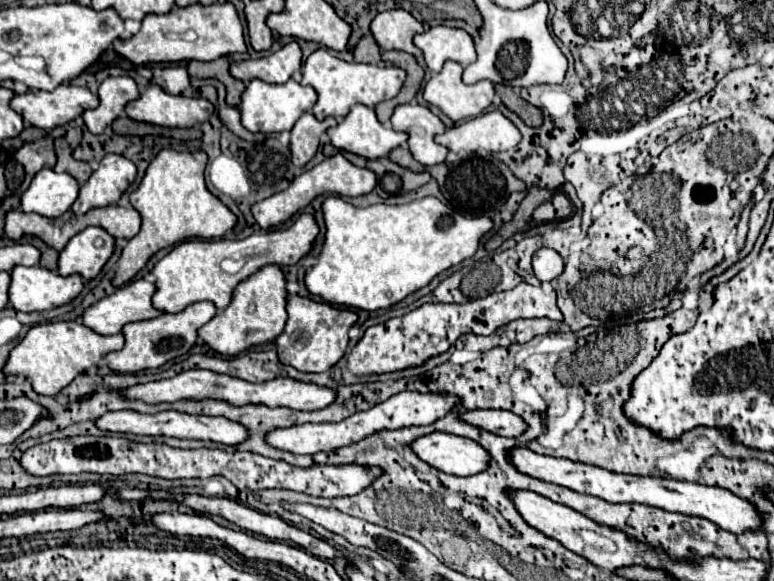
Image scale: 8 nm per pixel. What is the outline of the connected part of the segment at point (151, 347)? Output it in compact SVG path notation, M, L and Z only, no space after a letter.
M193 302L177 314L161 314L153 320L127 324L121 330L121 334L125 336L125 346L119 352L109 352L105 356L105 360L107 360L109 368L119 374L131 374L131 372L159 368L173 358L185 356L197 340L199 326L207 324L215 314L217 314L217 308L211 306L211 302Z

